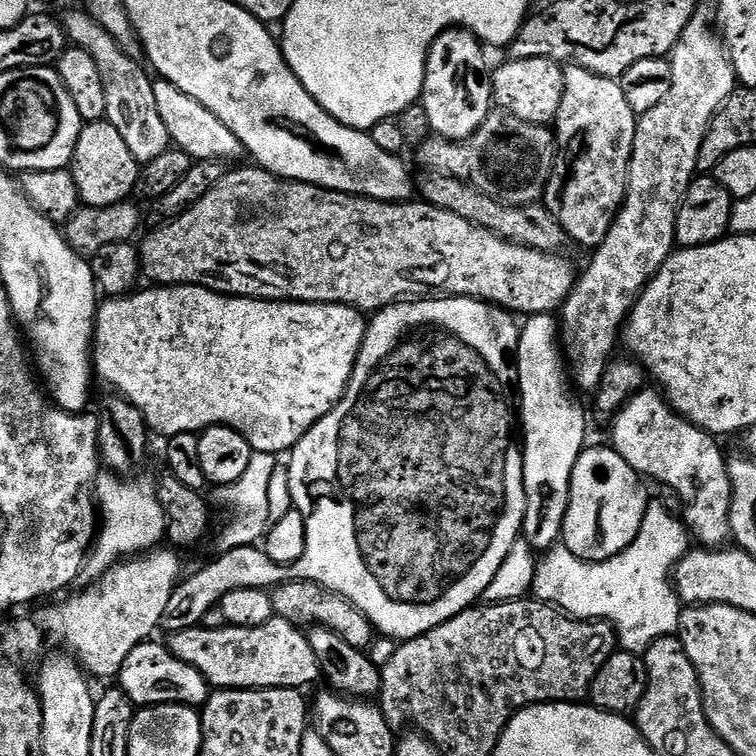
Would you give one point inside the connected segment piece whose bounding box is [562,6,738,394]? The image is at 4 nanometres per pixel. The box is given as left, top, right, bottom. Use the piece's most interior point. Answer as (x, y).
(665, 154)

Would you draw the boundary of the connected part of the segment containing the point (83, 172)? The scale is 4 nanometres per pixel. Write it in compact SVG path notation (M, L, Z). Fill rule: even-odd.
M107 118L85 123L81 127L78 146L74 150L70 165L72 177L78 186L81 205L101 208L125 203L136 191L141 167L134 154L130 154L122 134L114 130Z

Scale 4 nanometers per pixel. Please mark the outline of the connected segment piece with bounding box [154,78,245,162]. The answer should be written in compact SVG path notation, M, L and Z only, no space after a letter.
M160 78L155 81L154 99L158 102L158 114L162 114L162 122L166 122L169 141L186 154L190 154L193 161L231 162L245 155L243 142L238 138L238 134L234 134L234 130L230 130L230 126L226 126L226 122L222 122L222 118L210 114L210 110L206 110L202 102L182 94L182 90L178 90L178 86L174 86L169 80Z

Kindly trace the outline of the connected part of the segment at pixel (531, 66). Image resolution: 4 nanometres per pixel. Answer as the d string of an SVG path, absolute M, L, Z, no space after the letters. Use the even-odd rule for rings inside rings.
M522 58L521 60L505 59L500 69L492 72L492 98L497 109L514 114L514 118L522 118L522 122L551 125L558 114L558 106L562 106L564 93L564 68L561 61L550 58Z

